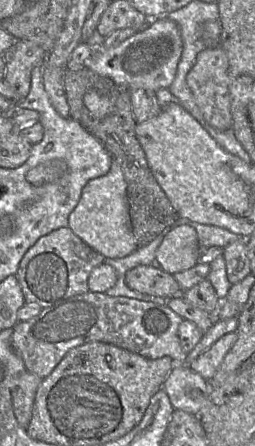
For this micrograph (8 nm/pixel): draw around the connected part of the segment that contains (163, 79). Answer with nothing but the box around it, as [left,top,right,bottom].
[85,16,183,92]

